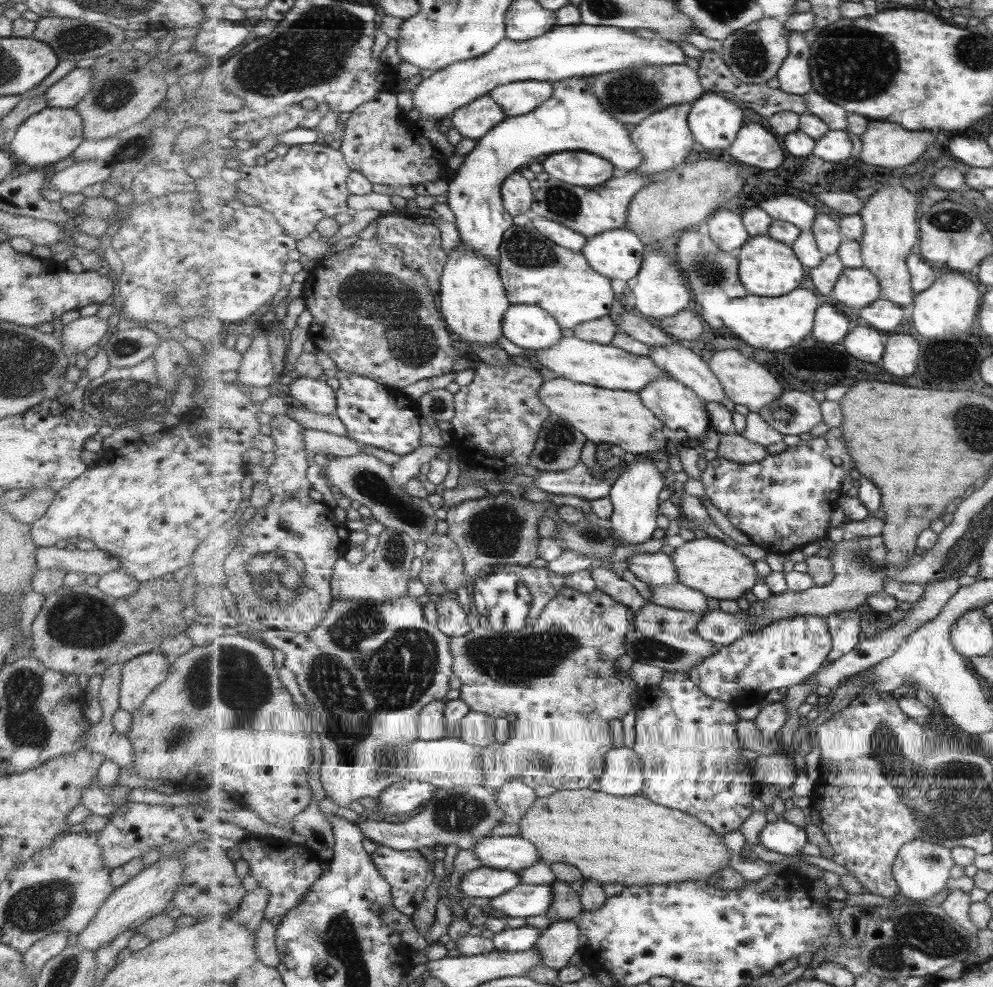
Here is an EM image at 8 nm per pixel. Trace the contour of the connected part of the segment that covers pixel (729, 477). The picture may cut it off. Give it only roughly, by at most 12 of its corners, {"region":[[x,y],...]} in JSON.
{"region":[[842,427],[719,456],[711,509],[767,553],[827,539],[855,470]]}

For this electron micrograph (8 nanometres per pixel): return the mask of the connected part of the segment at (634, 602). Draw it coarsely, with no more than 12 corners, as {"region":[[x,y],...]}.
{"region":[[609,566],[591,572],[598,589],[636,614],[646,607],[641,592]]}

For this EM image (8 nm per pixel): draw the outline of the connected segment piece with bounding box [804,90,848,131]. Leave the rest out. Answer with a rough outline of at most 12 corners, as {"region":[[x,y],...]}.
{"region":[[815,90],[804,97],[808,112],[830,130],[847,130],[848,112]]}

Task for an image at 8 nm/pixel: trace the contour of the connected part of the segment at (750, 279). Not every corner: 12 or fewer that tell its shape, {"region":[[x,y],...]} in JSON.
{"region":[[750,237],[739,251],[749,295],[799,288],[805,265],[791,245]]}

